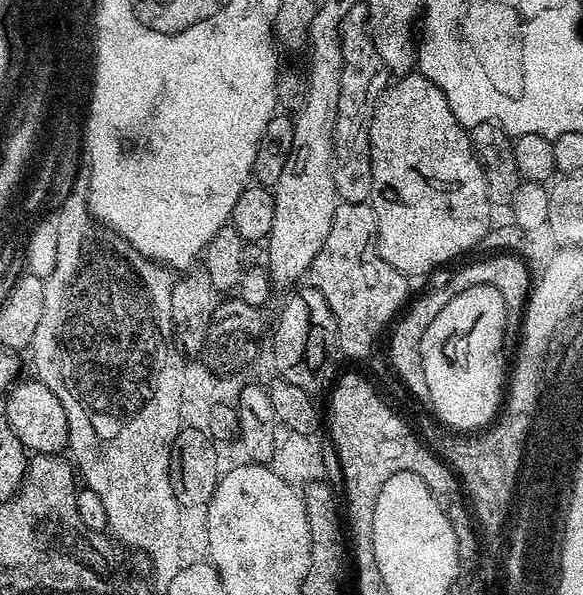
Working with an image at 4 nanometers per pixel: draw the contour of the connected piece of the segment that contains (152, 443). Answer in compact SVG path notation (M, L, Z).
M81 192L74 198L65 201L58 208L59 220L55 223L55 268L44 278L45 285L45 313L41 317L41 325L37 325L37 333L33 333L33 341L29 348L31 363L35 366L34 374L42 383L49 385L61 401L61 409L65 409L69 421L69 451L75 454L78 474L91 486L93 494L99 498L103 506L105 523L116 530L117 535L124 538L134 547L147 547L151 555L159 558L159 566L166 575L173 573L173 564L177 556L173 554L173 537L175 536L173 517L174 495L165 489L165 457L174 447L174 439L180 428L184 426L183 397L187 386L188 373L184 367L185 355L175 341L175 330L171 320L171 285L173 275L163 275L159 267L151 267L151 263L143 263L139 255L121 253L118 249L105 249L102 242L91 231L91 223L87 223L87 197Z

